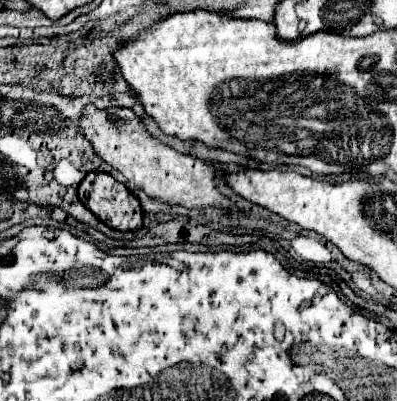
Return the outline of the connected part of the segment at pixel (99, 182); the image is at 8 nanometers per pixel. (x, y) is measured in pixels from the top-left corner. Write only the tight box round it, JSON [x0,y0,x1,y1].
[78,174,142,232]

